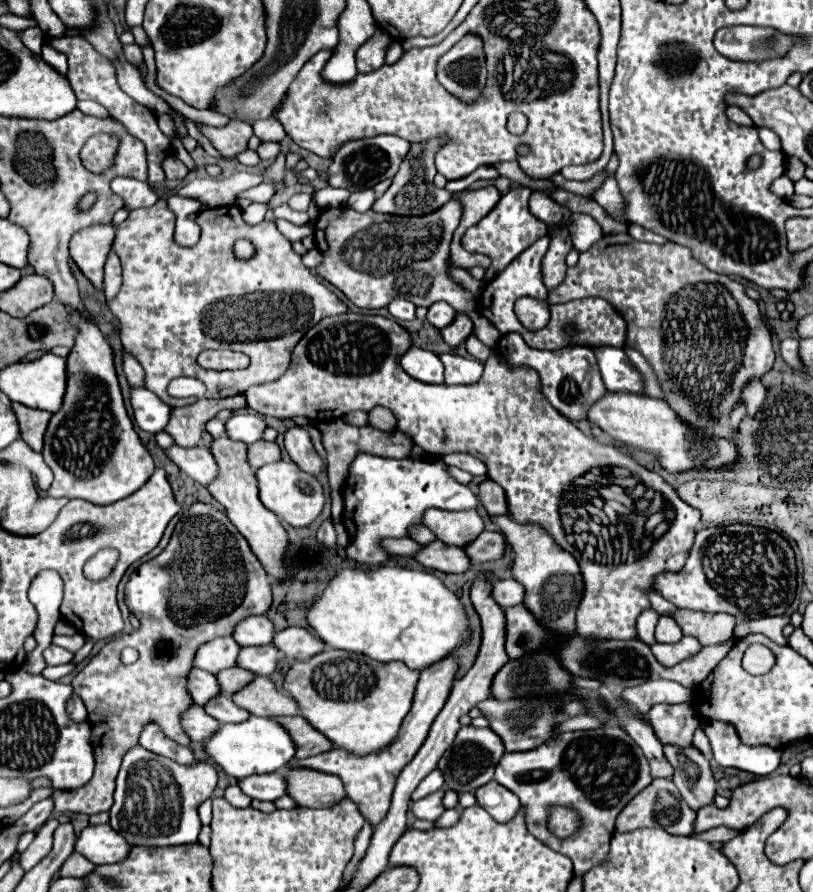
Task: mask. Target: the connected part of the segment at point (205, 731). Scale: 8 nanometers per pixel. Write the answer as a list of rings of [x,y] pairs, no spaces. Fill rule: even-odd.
[[[192,706],[192,708],[188,708],[188,712],[184,712],[182,726],[194,742],[204,742],[204,740],[208,740],[208,736],[216,734],[216,730],[220,728],[220,722],[214,720],[212,716],[208,716],[204,712],[204,708]]]

